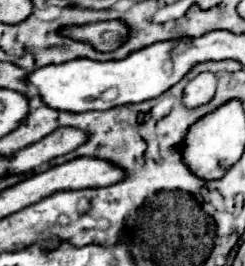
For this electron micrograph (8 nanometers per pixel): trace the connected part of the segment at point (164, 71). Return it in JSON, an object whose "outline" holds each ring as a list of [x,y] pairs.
{"outline":[[[208,32],[198,40],[156,42],[128,54],[128,58],[124,60],[94,62],[88,58],[78,58],[64,64],[48,64],[32,70],[26,76],[26,82],[38,88],[40,98],[48,108],[66,112],[110,110],[114,106],[136,104],[160,96],[168,88],[172,88],[184,74],[188,74],[194,64],[206,60],[214,60],[214,32]]]}

